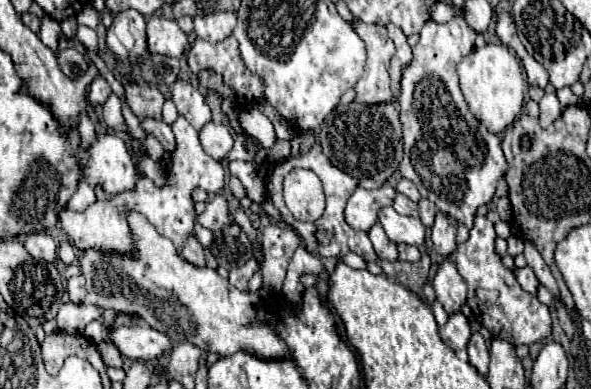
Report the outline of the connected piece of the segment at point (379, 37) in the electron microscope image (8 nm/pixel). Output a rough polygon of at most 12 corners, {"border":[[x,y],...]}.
{"border":[[359,22],[367,64],[357,102],[391,102],[387,68],[395,46],[387,28]]}

